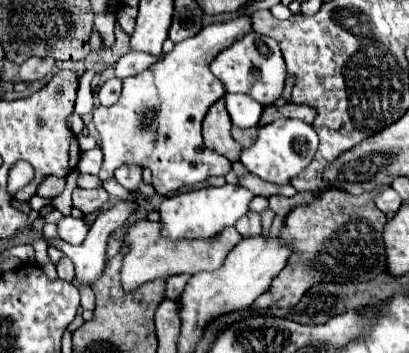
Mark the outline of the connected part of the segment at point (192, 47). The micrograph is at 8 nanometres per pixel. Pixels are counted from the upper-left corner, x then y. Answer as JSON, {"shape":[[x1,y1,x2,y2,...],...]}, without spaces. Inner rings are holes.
{"shape":[[249,16,205,26,197,36,175,44,175,48,169,54,163,54,149,70,123,78,123,94,119,100,109,108,97,106,93,112,95,128,101,134,99,146,103,150,99,178,111,178,113,170,121,164,147,166,153,172,157,194,167,194,169,190,205,182,209,176,225,176,231,170,231,162,227,158,217,158,215,152,207,150,201,138,201,120,211,104,225,94,223,84,211,74,209,64,219,52,247,32,251,32]]}

